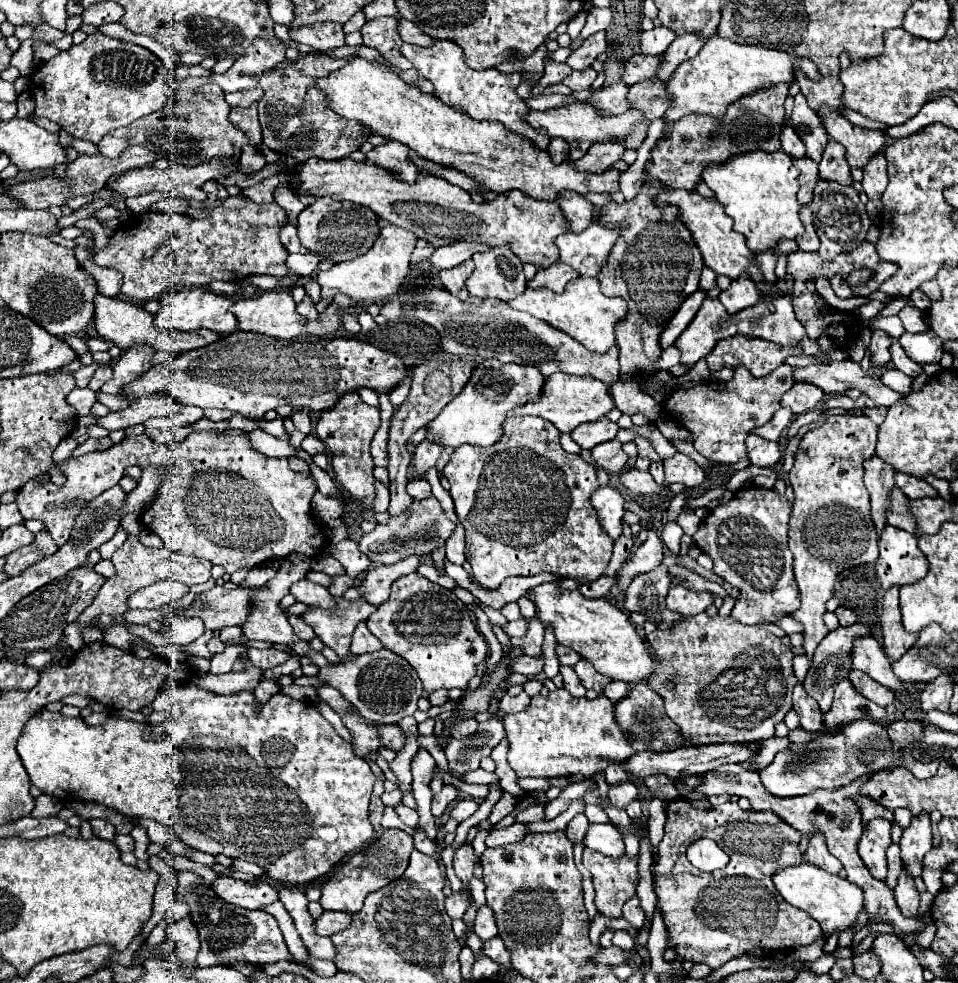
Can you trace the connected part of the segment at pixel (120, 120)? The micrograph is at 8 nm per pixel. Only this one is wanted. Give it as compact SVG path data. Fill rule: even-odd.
M92 34L82 44L72 44L66 52L60 52L56 58L40 64L30 78L32 98L36 100L36 116L44 116L56 122L66 134L78 140L88 140L98 144L104 134L132 124L136 118L144 114L156 112L170 98L168 80L172 72L168 72L158 56L150 50L136 46L132 42L122 42L116 38L108 38L104 34Z

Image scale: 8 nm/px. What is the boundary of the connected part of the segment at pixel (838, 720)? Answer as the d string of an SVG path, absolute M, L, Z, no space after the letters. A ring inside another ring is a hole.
M844 678L836 686L832 708L830 708L830 712L824 714L824 724L832 730L840 724L860 720L860 718L868 718L868 720L874 720L874 722L884 722L886 716L888 714L884 712L882 706L866 700L862 694L856 692L852 682L848 678Z

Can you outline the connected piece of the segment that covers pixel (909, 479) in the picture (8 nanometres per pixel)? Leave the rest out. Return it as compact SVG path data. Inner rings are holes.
M896 472L894 474L894 482L902 490L902 494L906 498L910 498L910 500L914 500L914 498L936 498L938 496L938 492L932 486L928 486L926 482L922 482L916 476L908 476L908 474Z

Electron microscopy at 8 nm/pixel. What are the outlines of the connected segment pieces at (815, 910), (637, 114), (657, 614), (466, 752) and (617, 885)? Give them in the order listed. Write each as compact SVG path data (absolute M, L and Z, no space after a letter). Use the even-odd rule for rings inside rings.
M802 862L798 866L790 866L784 872L774 874L772 880L788 904L802 908L816 922L820 922L824 934L836 932L840 936L844 930L854 928L858 914L864 910L864 896L856 884L852 884L836 874L828 874L826 870L820 870L808 862Z
M576 102L572 106L564 106L564 108L556 108L556 110L546 110L546 112L538 112L538 110L530 110L528 114L524 114L524 122L528 122L532 128L536 128L536 132L544 130L546 136L550 138L564 138L570 144L570 156L576 162L580 156L584 156L584 152L596 144L596 142L612 142L614 138L624 138L626 134L630 134L630 130L642 122L646 122L644 114L640 110L628 110L620 116L602 116L598 114L590 104L586 102Z
M664 564L648 574L636 576L626 592L624 608L628 612L642 612L648 622L656 624L656 628L670 628L672 622L682 620L680 614L668 610L664 604L670 582L672 580Z
M488 710L488 714L490 718L478 726L478 732L472 736L472 740L450 740L450 744L444 748L448 758L448 772L454 772L454 776L462 778L466 772L478 770L480 760L490 756L492 748L506 736L498 712Z
M584 848L584 866L592 872L596 888L596 908L608 918L622 918L622 906L636 896L638 858L608 858L596 850Z

